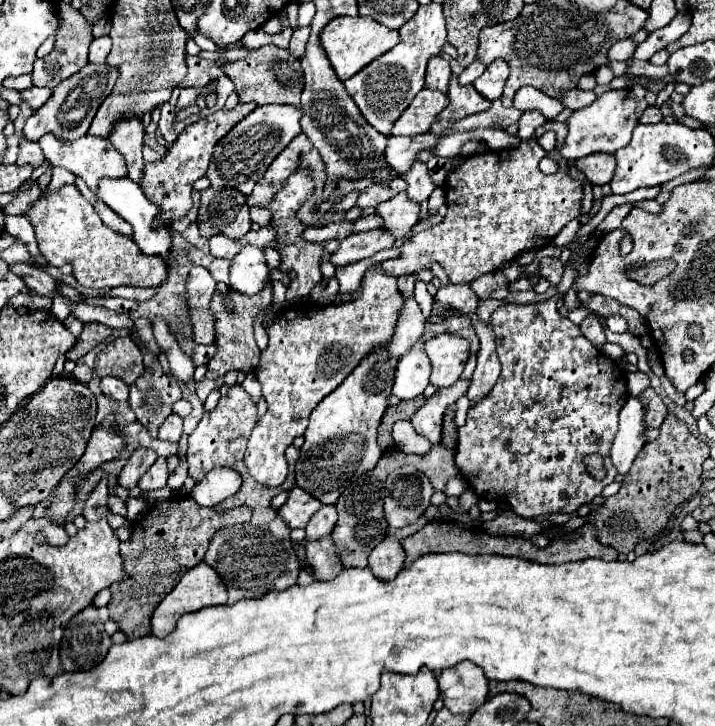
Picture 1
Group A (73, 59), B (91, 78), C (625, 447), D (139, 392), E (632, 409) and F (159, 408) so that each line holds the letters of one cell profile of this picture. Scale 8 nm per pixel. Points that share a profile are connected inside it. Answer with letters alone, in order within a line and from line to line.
A
B
C E
D F

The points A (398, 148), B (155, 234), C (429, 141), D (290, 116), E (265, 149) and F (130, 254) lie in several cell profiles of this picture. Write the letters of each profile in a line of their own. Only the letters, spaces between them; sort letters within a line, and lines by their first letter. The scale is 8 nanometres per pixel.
A C
B
D E
F

